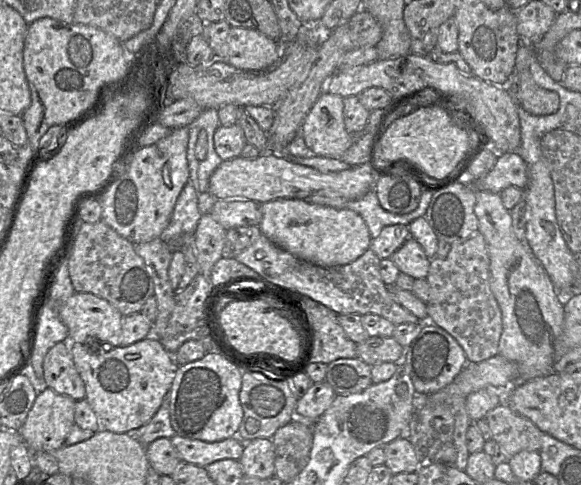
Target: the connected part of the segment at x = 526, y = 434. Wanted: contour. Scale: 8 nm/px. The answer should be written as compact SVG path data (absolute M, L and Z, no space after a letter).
M506 403L492 409L485 417L507 461L521 451L539 452L543 432L529 419L514 412Z

